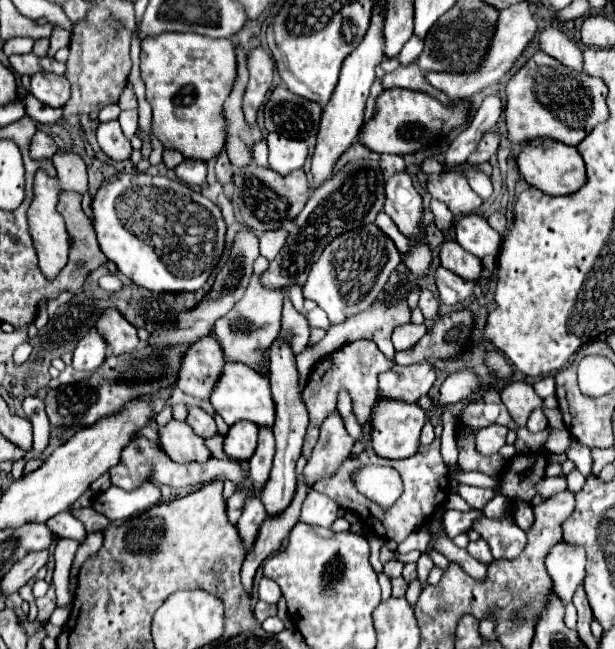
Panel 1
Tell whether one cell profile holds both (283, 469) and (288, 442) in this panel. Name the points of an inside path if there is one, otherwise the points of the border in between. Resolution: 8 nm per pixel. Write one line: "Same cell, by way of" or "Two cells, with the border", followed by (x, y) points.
Same cell, by way of (287, 456)

